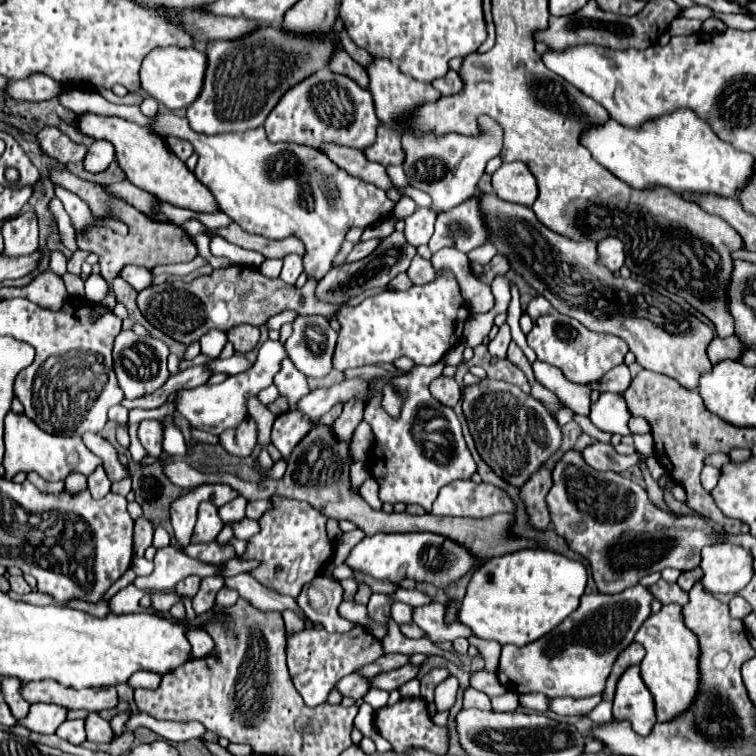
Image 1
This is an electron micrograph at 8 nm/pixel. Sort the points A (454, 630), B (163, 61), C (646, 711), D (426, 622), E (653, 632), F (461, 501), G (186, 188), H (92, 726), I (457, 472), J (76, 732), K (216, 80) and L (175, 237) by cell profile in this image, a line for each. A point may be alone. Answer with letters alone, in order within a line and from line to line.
A D
B
C
E
F
G
H
I
J
K
L

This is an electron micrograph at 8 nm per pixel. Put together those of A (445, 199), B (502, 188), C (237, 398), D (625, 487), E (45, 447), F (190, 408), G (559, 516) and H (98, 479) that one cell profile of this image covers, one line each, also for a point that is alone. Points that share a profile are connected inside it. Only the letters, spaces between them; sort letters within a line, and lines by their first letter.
A
B
C F
D G
E
H

